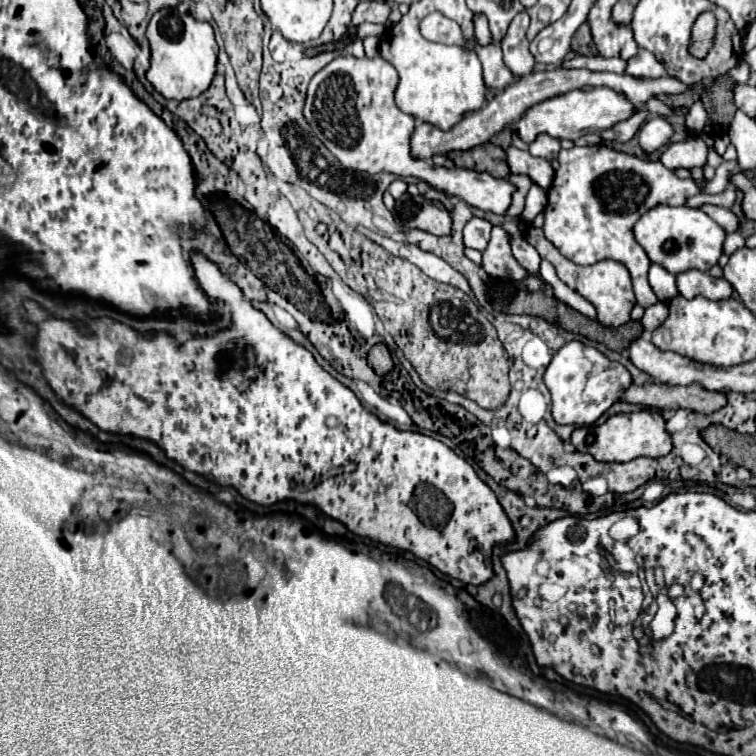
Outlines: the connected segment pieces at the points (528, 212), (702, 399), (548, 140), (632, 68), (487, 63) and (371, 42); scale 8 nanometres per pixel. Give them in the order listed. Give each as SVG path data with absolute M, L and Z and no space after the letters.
M534 184L534 186L528 190L528 196L526 196L526 208L524 208L524 212L522 212L522 220L524 220L524 222L534 220L534 216L544 210L544 202L546 202L546 190L540 188L538 184Z
M632 384L624 392L624 400L646 408L676 410L686 408L700 414L712 414L726 404L722 392L708 392L702 386L668 386L668 384Z
M540 134L532 144L530 144L530 154L532 156L540 156L546 160L554 160L556 154L560 152L560 140L548 136L548 134Z
M640 50L634 58L630 58L626 62L626 74L630 74L632 78L646 78L646 80L654 80L664 76L664 66L660 66L660 62L656 62L656 56L648 50Z
M474 40L474 52L478 54L482 62L482 72L484 72L484 82L488 88L494 90L504 90L508 88L516 76L508 70L508 66L502 60L502 50L498 44L488 44L482 46L480 42Z
M368 36L362 40L366 57L374 58L379 54L380 40L375 36Z

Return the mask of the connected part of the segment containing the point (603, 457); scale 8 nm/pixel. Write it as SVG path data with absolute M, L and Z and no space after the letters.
M640 410L632 414L616 414L600 426L590 426L584 438L584 452L598 462L630 462L638 456L660 458L672 450L670 434L664 428L664 418L658 410Z

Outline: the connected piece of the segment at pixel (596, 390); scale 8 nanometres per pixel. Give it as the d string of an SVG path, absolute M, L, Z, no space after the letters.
M578 340L564 344L546 368L546 388L552 396L552 416L556 424L594 424L612 404L616 404L622 392L632 384L630 372L620 364L608 360L602 352L586 346Z

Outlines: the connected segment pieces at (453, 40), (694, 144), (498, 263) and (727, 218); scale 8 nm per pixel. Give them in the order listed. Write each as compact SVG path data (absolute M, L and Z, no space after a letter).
M432 12L432 20L424 20L424 24L420 24L420 32L426 40L432 42L466 46L466 38L462 36L460 26L440 12Z
M690 138L688 142L670 144L662 152L660 162L670 170L696 168L696 166L706 164L706 156L708 156L708 146L704 144L704 140L702 138Z
M506 220L502 224L492 226L492 238L488 248L484 250L482 266L494 278L510 278L510 280L524 280L526 270L516 262L510 250L510 234L522 234L524 226L520 220Z
M710 204L702 206L702 210L704 210L712 220L716 220L726 232L734 232L734 230L738 230L738 218L736 218L730 210L720 208L720 206L710 206Z

